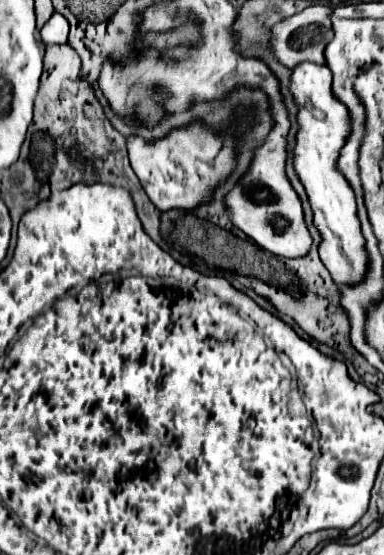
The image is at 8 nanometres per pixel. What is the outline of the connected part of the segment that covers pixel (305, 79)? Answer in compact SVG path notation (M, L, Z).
M298 64L292 72L290 88L300 108L294 168L310 198L314 224L322 234L318 246L320 258L338 286L356 286L364 280L364 272L368 272L368 252L364 252L364 236L356 214L354 192L348 188L348 180L336 172L336 152L340 152L340 144L344 144L344 136L348 136L348 108L332 96L332 72L326 64Z

